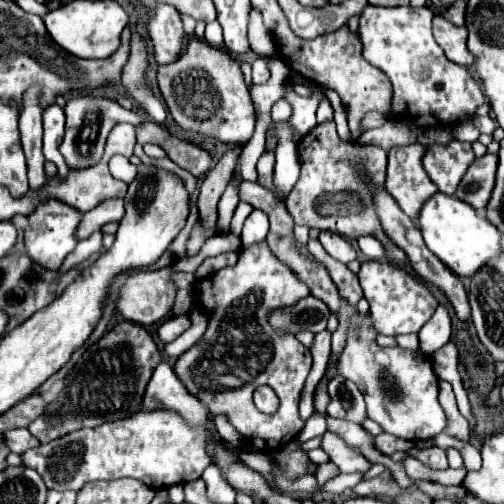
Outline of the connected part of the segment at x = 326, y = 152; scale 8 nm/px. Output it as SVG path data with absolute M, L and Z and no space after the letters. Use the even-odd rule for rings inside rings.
M333 121L321 123L313 131L303 135L297 151L301 163L301 177L285 201L285 207L289 215L293 215L295 223L305 227L317 227L321 231L337 231L351 239L357 239L361 235L373 235L381 241L387 255L395 263L407 261L403 249L399 249L385 235L373 207L373 187L385 187L387 151L381 147L339 139ZM335 193L343 193L343 197L331 197Z

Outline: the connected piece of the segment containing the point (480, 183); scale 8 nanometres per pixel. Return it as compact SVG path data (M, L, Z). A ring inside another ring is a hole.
M483 155L475 159L475 163L467 169L455 197L469 203L475 209L485 209L489 203L489 195L493 191L497 171L497 155Z

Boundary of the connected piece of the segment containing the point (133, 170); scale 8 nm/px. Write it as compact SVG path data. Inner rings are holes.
M113 155L113 159L109 161L109 169L117 179L127 183L131 183L137 175L137 167L127 157L121 157L121 155Z

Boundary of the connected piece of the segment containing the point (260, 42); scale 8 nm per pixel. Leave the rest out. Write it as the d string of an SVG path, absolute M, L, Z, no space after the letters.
M251 9L251 15L249 15L249 29L247 29L247 39L249 39L249 45L251 49L265 57L265 55L271 55L275 51L275 45L273 45L273 37L269 33L269 29L263 25L263 19L261 19L261 13L257 9Z

